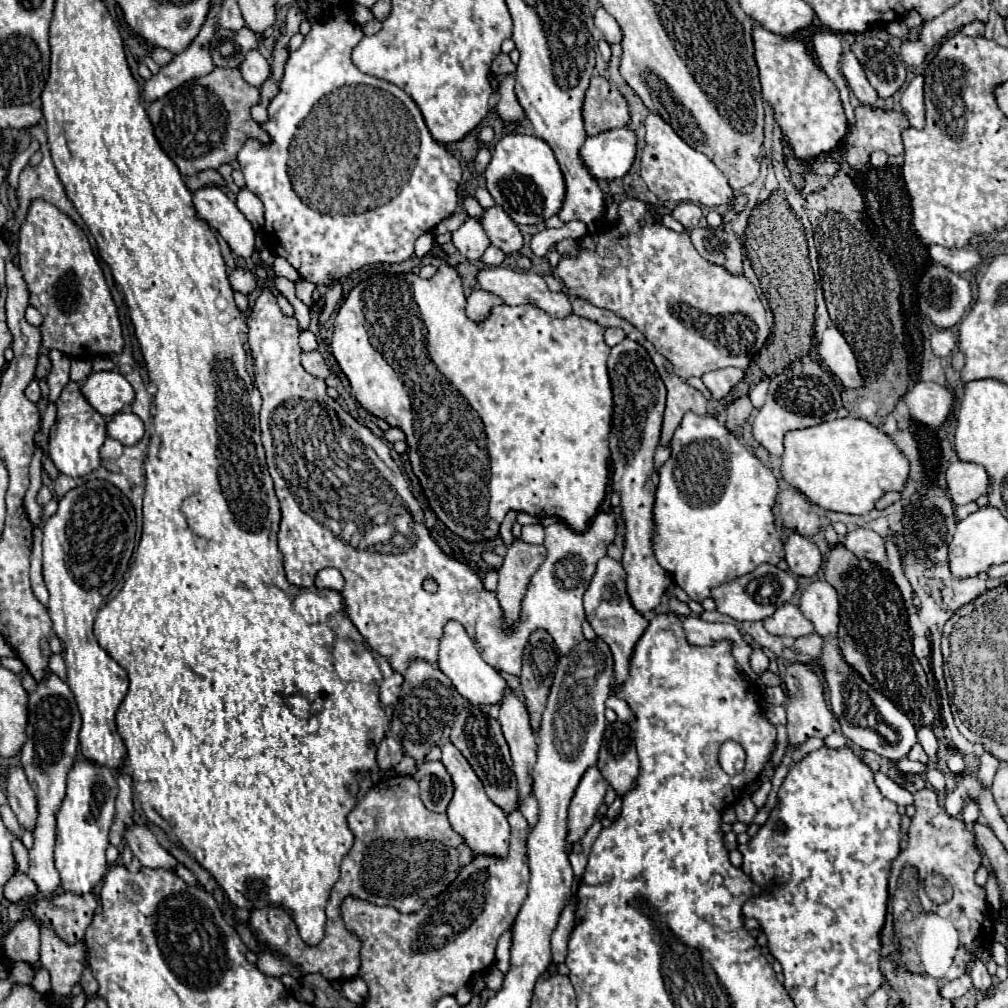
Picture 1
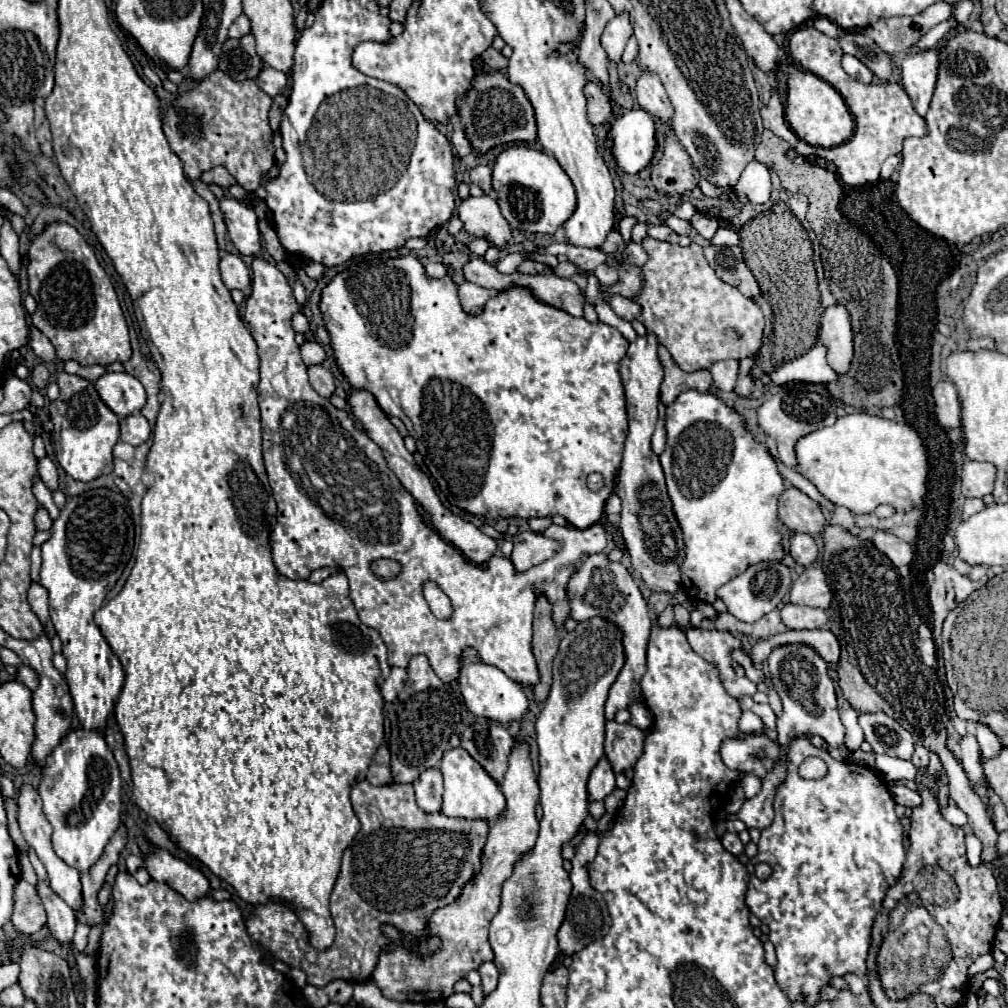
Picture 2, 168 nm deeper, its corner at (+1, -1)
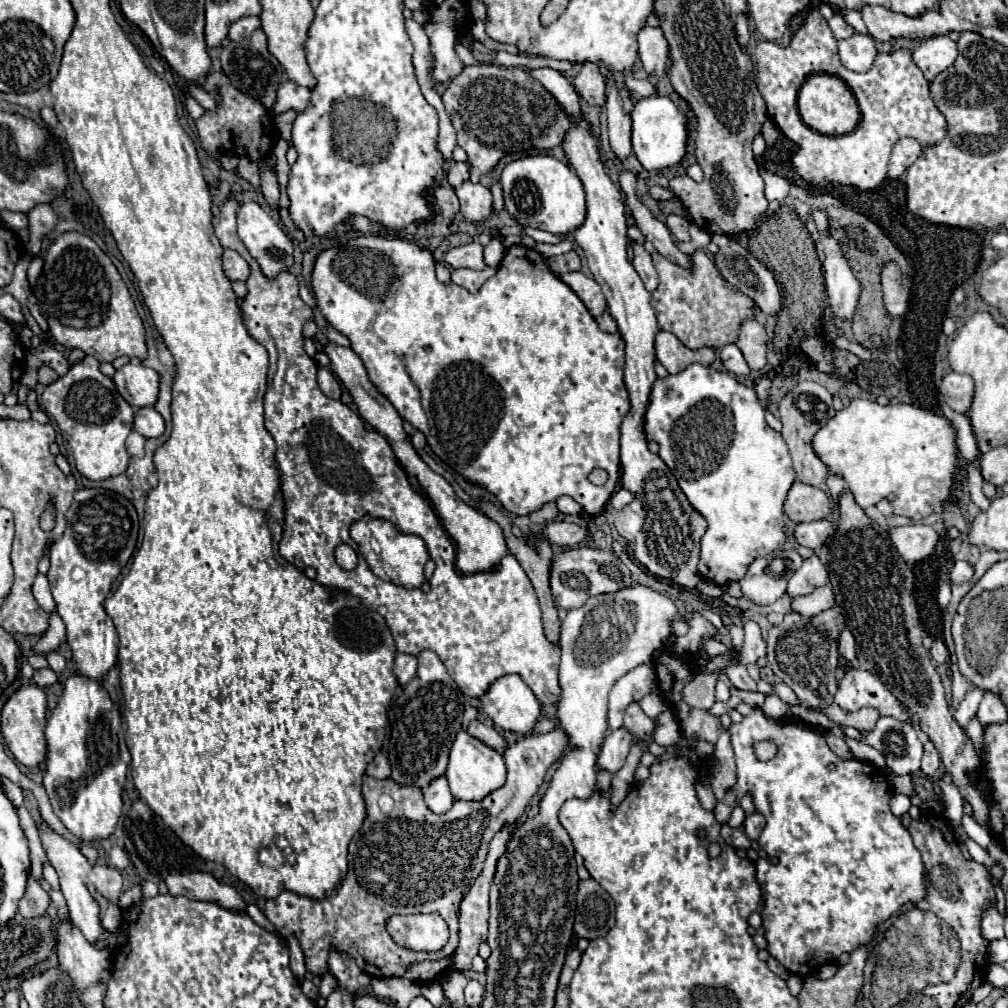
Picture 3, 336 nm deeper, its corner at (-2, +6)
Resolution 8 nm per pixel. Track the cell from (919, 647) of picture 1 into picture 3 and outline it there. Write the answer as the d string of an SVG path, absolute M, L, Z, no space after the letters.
M934 640L932 648L930 648L930 654L938 664L945 663L949 660L949 651L942 640Z

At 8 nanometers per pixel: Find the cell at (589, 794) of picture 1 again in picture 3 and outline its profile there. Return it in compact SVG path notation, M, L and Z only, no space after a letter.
M624 728L612 730L602 744L602 750L598 756L598 768L608 770L610 774L618 772L624 766L630 746L632 746L632 736L628 736L628 732L624 732Z

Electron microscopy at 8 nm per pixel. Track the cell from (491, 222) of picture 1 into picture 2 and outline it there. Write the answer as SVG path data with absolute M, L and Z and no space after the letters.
M489 195L467 197L459 203L457 215L469 235L483 237L503 249L511 239L511 227L499 211L499 205Z

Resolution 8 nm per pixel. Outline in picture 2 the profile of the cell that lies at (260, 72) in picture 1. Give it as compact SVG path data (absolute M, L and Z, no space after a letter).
M265 65L265 67L261 69L261 73L259 73L257 85L259 85L267 95L277 97L277 95L285 93L285 89L287 89L287 75L281 73L281 71L277 71L277 69L273 69L273 67L269 67L269 65Z

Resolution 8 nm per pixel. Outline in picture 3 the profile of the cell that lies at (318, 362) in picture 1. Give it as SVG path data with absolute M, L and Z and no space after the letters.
M318 368L318 384L320 384L320 390L328 396L328 398L334 398L338 400L342 390L340 390L340 382L336 380L336 376L332 374L330 368Z

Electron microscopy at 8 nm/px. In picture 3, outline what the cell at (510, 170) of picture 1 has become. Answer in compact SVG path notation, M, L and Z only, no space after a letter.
M548 154L524 156L508 162L502 170L500 184L504 190L504 208L522 226L534 226L564 236L584 222L586 202L580 178L568 164Z

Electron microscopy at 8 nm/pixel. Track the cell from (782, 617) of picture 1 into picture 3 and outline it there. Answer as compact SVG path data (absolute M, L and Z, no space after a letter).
M830 586L816 588L816 592L792 600L792 610L798 612L800 616L806 616L806 618L812 618L812 616L816 616L832 606L834 606L834 596L832 596Z

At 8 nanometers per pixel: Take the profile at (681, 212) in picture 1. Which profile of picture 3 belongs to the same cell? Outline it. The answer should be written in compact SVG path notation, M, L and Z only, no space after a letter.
M670 214L668 220L666 220L666 226L668 230L672 232L672 236L678 240L678 242L688 242L690 240L690 234L688 234L688 226L690 222L678 214Z

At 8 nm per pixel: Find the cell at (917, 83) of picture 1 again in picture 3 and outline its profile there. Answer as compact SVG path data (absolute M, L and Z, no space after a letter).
M934 36L912 50L914 64L924 72L928 84L956 60L956 42L948 36Z

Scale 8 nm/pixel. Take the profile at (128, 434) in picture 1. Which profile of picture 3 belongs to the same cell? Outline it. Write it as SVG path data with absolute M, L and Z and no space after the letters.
M144 406L134 414L134 430L146 438L158 438L164 434L164 420L154 406Z

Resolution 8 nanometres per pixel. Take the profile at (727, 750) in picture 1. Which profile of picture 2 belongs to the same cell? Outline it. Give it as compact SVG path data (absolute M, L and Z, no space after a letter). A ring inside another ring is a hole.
M755 733L745 741L727 739L721 745L723 763L729 769L737 769L743 775L757 775L763 779L773 765L781 759L787 765L785 779L777 787L773 809L775 819L771 827L761 831L759 853L749 863L749 889L747 889L747 905L755 917L759 917L769 927L771 943L775 945L777 965L775 965L775 981L789 997L789 1001L803 1001L805 1005L815 1005L819 1001L819 989L829 983L831 977L845 973L865 975L865 957L871 945L871 927L875 915L881 911L881 903L889 887L893 887L905 863L905 847L903 847L903 827L899 817L895 815L895 801L887 789L887 783L877 777L865 765L847 763L833 759L825 749L817 749L809 737L791 739L785 747L779 741L769 739L765 733ZM765 749L767 757L763 761L755 759L751 753ZM807 757L825 759L829 773L823 779L803 779L799 777L799 765ZM767 863L773 873L769 879L761 881L755 877L755 865Z

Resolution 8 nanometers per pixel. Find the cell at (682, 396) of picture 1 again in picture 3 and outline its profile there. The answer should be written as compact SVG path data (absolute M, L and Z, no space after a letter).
M658 332L656 358L668 370L668 374L678 374L694 362L702 366L710 366L716 354L710 348L700 348L700 350L684 348L684 344L680 344L680 340L676 340L676 336L672 336L670 332Z

